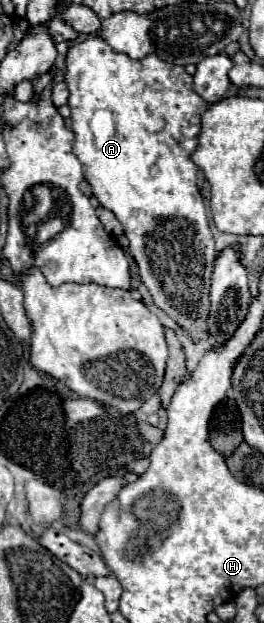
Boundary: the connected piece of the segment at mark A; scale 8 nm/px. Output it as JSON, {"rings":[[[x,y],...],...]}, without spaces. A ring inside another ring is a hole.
{"rings":[[[89,36],[77,44],[73,44],[67,50],[67,58],[65,58],[65,84],[69,88],[69,100],[67,104],[71,106],[71,128],[75,132],[75,144],[73,144],[73,152],[77,154],[77,158],[83,164],[85,170],[85,180],[89,182],[93,194],[99,198],[101,206],[105,206],[107,210],[111,210],[117,220],[121,222],[125,236],[129,238],[129,250],[139,266],[139,276],[141,282],[147,286],[147,290],[153,296],[155,306],[159,306],[163,312],[167,312],[171,318],[175,318],[193,340],[199,340],[203,336],[209,336],[205,326],[207,326],[207,316],[209,316],[209,286],[211,286],[211,272],[213,272],[213,262],[215,262],[215,248],[213,248],[213,234],[209,230],[207,224],[207,212],[205,212],[205,204],[203,198],[197,190],[197,166],[191,160],[191,152],[197,146],[197,134],[201,130],[201,114],[207,110],[207,102],[193,90],[193,76],[187,74],[181,66],[169,64],[159,60],[155,54],[145,56],[143,60],[133,60],[127,54],[119,54],[113,52],[111,46],[101,40],[99,36]]]}

